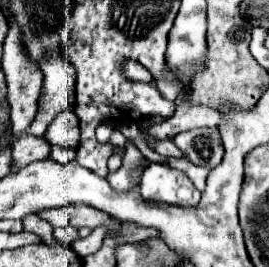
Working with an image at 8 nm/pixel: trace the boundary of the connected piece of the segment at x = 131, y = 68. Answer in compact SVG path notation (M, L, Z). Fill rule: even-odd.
M129 60L129 62L125 64L123 72L125 72L125 76L127 76L129 80L135 80L135 82L147 82L147 84L153 82L151 72L147 72L147 68L143 68L143 64L139 64L139 62Z

